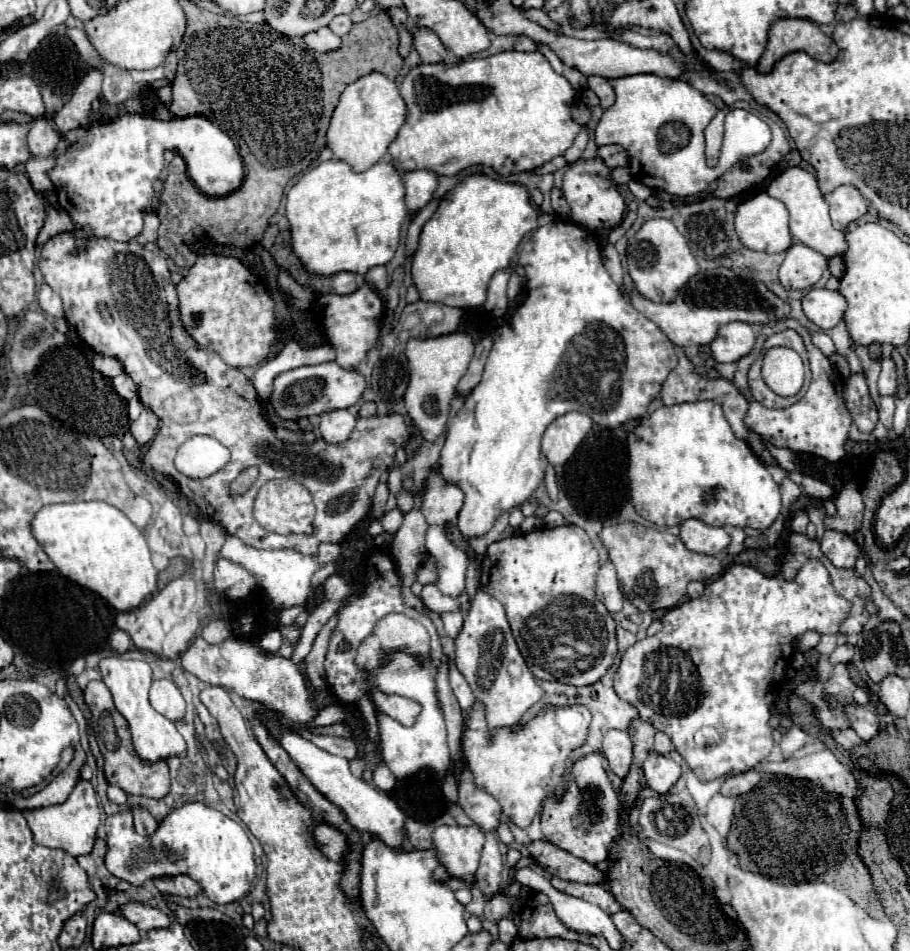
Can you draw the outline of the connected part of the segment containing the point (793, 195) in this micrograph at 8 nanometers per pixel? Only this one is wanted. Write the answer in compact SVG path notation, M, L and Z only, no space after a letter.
M789 167L785 169L777 179L771 181L771 185L767 187L767 193L779 201L783 201L791 213L791 235L795 237L795 241L805 243L811 249L817 249L819 253L827 255L827 257L835 257L835 255L843 255L847 241L843 231L837 231L831 227L831 219L829 219L829 205L823 199L819 187L817 187L817 179L813 175L811 169L807 167Z

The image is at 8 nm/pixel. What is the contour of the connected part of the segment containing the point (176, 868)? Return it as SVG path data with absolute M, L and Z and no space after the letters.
M185 803L173 809L153 831L153 835L139 835L133 829L133 815L123 809L105 819L107 855L105 867L117 879L143 887L149 879L189 875L197 881L203 893L215 903L233 903L241 899L255 877L253 847L239 823L205 803Z

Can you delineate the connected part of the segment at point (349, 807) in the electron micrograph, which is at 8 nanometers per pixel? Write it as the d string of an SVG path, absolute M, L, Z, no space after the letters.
M295 731L283 733L279 743L289 753L293 763L301 769L301 773L313 783L313 787L317 787L317 791L321 791L335 807L341 807L341 811L345 811L345 817L349 819L351 827L357 827L359 833L369 833L381 839L387 847L399 847L403 851L403 843L407 837L405 829L407 817L385 791L365 783L361 777L351 775L347 759L329 755L327 751L313 745L309 739L299 737Z

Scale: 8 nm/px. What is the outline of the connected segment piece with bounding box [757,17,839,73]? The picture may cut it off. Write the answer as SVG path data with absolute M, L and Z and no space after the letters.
M783 17L771 23L767 47L757 63L757 71L769 73L771 67L791 51L805 51L813 59L829 63L837 57L839 47L813 21Z

